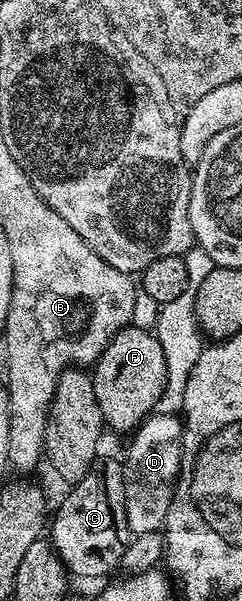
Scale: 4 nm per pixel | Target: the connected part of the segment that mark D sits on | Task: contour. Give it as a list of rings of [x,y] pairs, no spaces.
[[[154,413],[145,419],[131,436],[133,439],[128,447],[128,460],[125,458],[122,466],[124,468],[124,492],[126,493],[126,525],[133,536],[154,533],[163,528],[170,509],[172,490],[176,487],[176,478],[180,475],[183,436],[184,424],[179,414],[162,415],[159,413]]]

